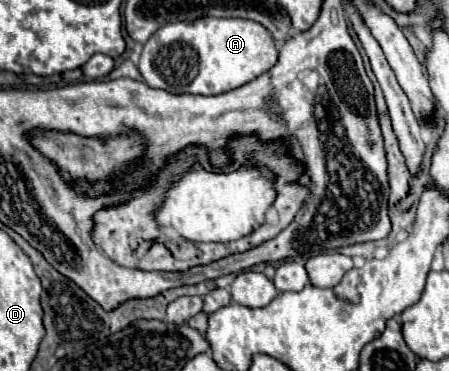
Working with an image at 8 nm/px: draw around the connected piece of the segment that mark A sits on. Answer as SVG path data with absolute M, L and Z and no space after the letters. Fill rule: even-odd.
M196 19L190 23L168 23L158 29L140 55L138 71L146 85L176 95L220 95L238 89L266 73L278 61L272 35L260 23L248 19Z

